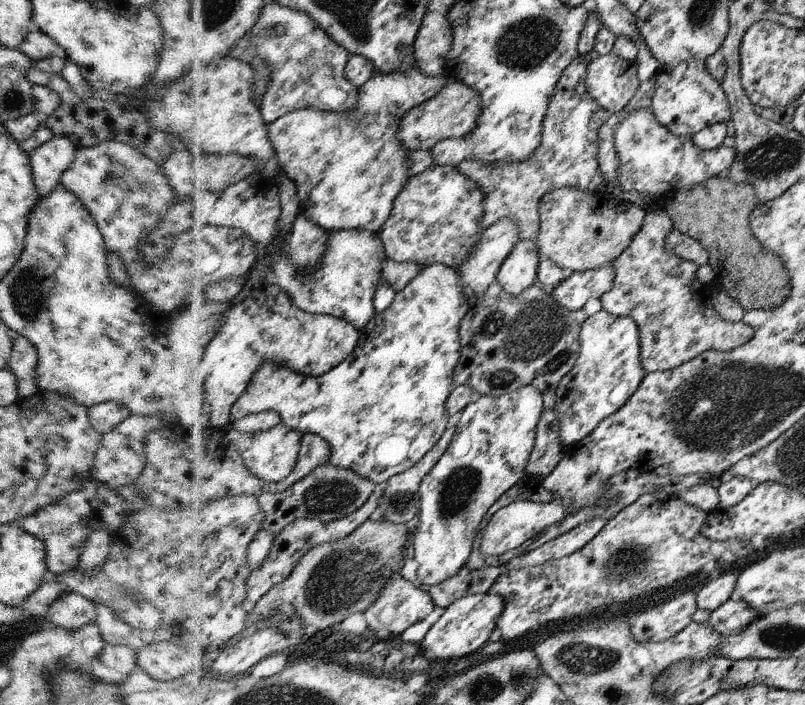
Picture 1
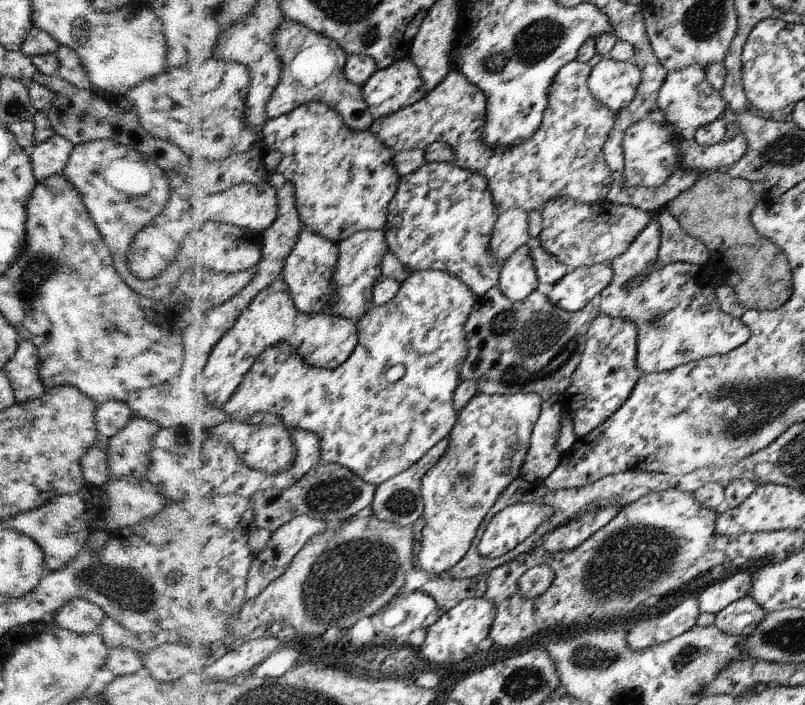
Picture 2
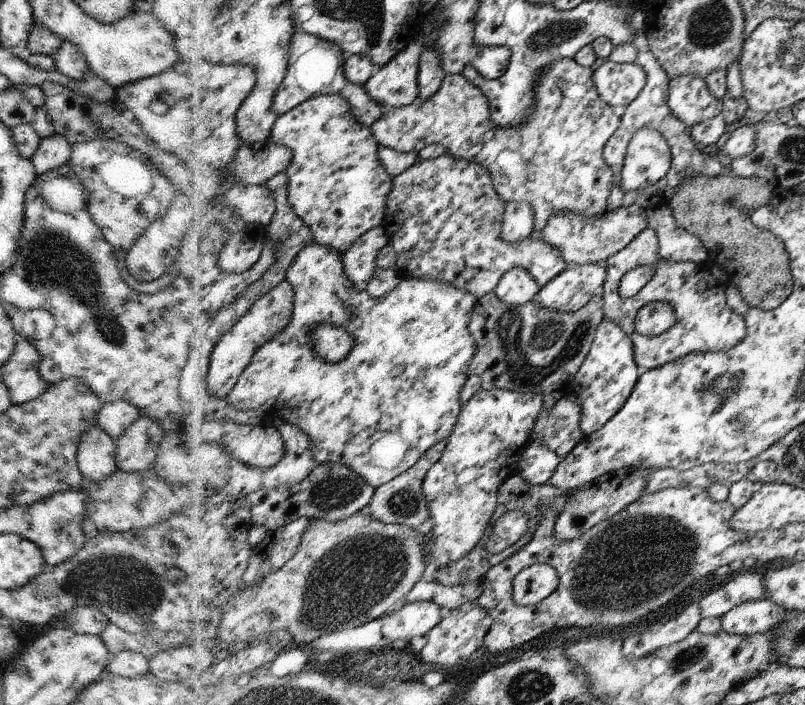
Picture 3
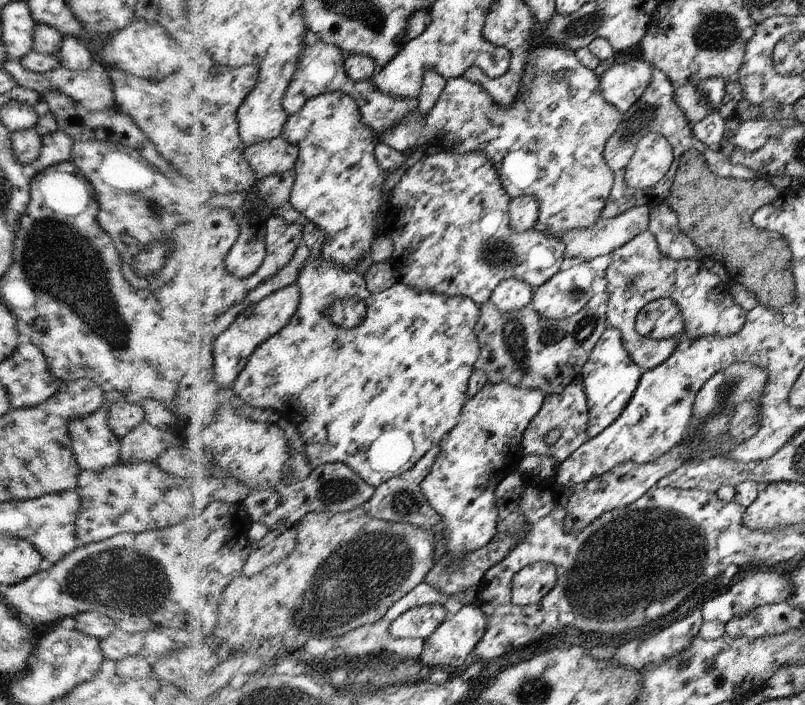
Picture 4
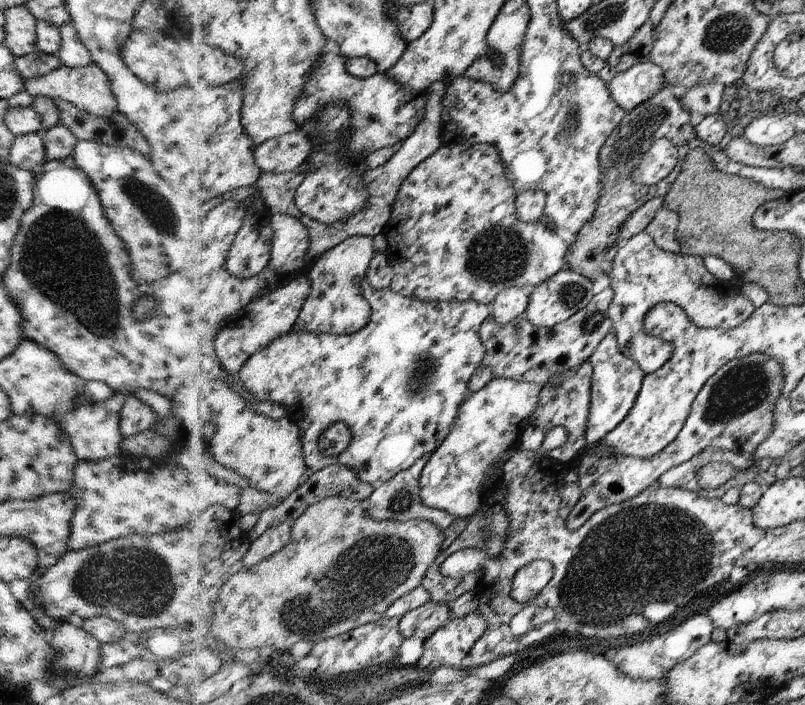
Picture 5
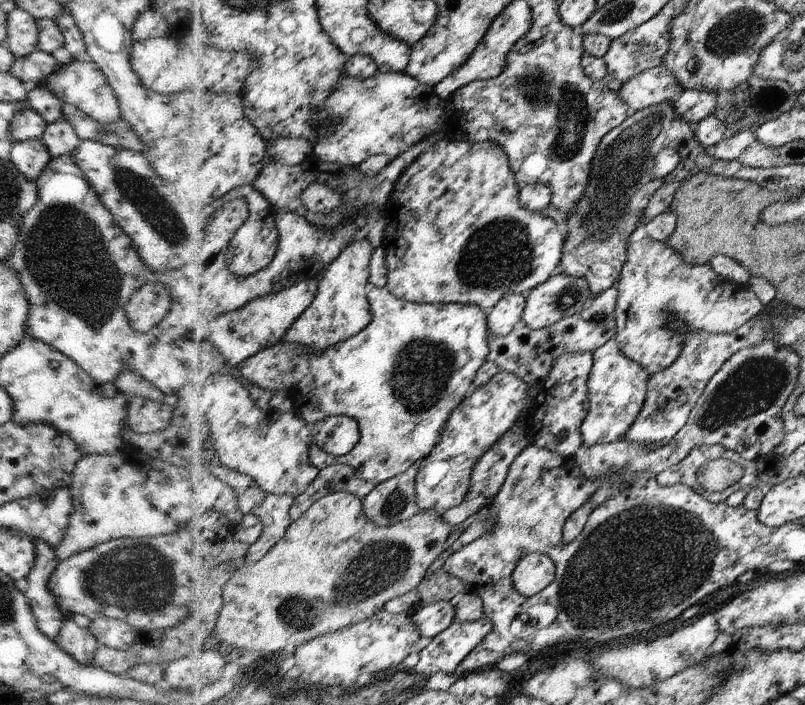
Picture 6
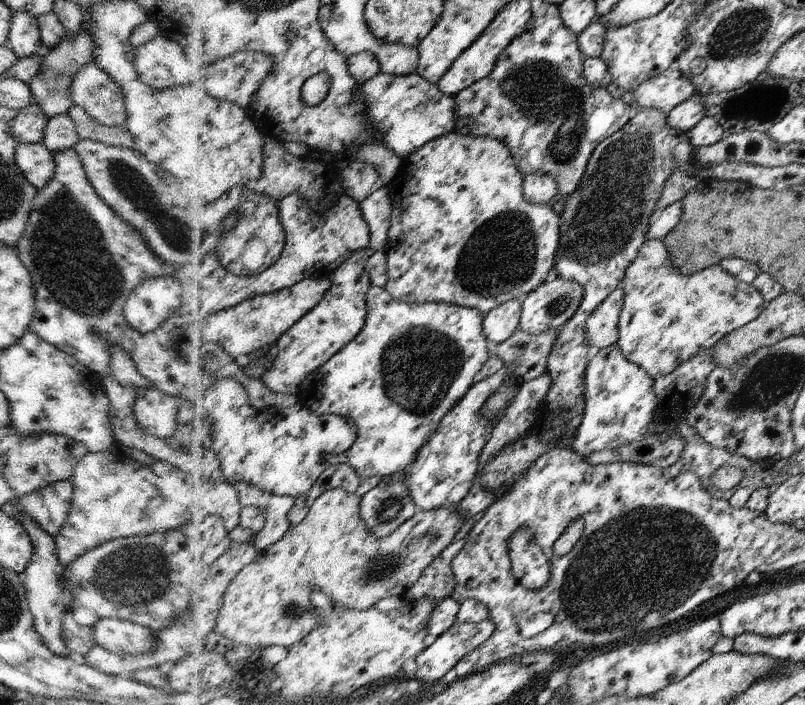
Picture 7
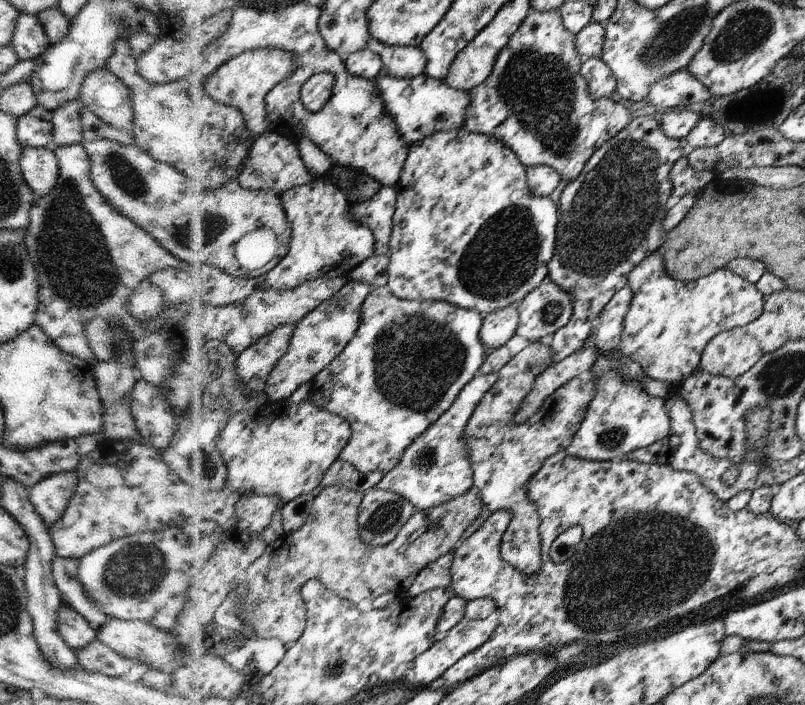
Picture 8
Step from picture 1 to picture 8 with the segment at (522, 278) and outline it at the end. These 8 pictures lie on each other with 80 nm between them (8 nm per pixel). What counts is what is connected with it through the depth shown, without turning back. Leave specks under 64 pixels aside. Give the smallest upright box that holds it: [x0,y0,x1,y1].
[479,302,519,352]

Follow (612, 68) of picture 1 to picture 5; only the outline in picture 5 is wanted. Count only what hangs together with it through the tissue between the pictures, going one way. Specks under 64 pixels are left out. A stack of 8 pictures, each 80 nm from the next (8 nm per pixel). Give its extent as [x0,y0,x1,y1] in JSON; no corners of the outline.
[610,61,667,112]

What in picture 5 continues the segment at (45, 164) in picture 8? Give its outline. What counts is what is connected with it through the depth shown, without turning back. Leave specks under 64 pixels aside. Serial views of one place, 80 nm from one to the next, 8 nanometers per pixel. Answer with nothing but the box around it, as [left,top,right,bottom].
[9,134,46,171]

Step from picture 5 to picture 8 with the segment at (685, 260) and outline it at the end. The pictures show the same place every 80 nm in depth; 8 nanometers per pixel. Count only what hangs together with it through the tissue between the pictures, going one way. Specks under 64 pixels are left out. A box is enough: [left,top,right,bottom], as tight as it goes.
[618,251,764,386]

